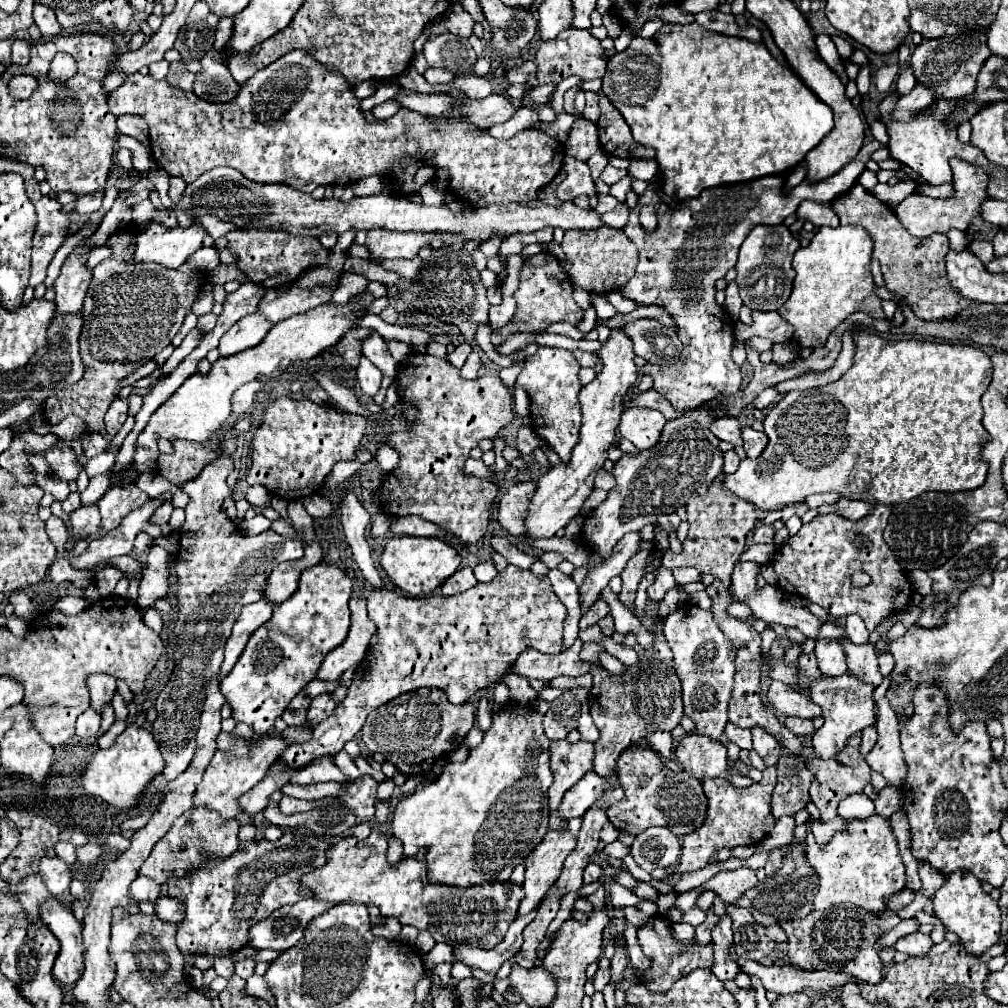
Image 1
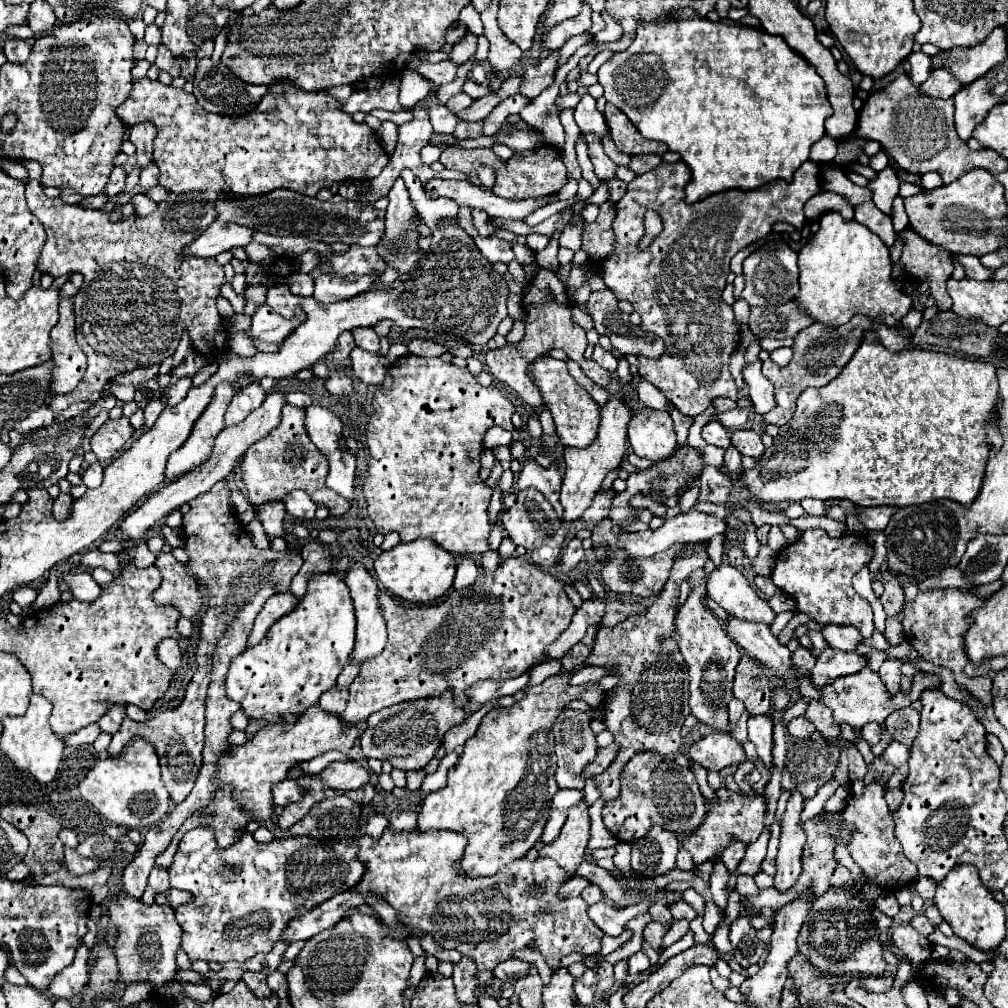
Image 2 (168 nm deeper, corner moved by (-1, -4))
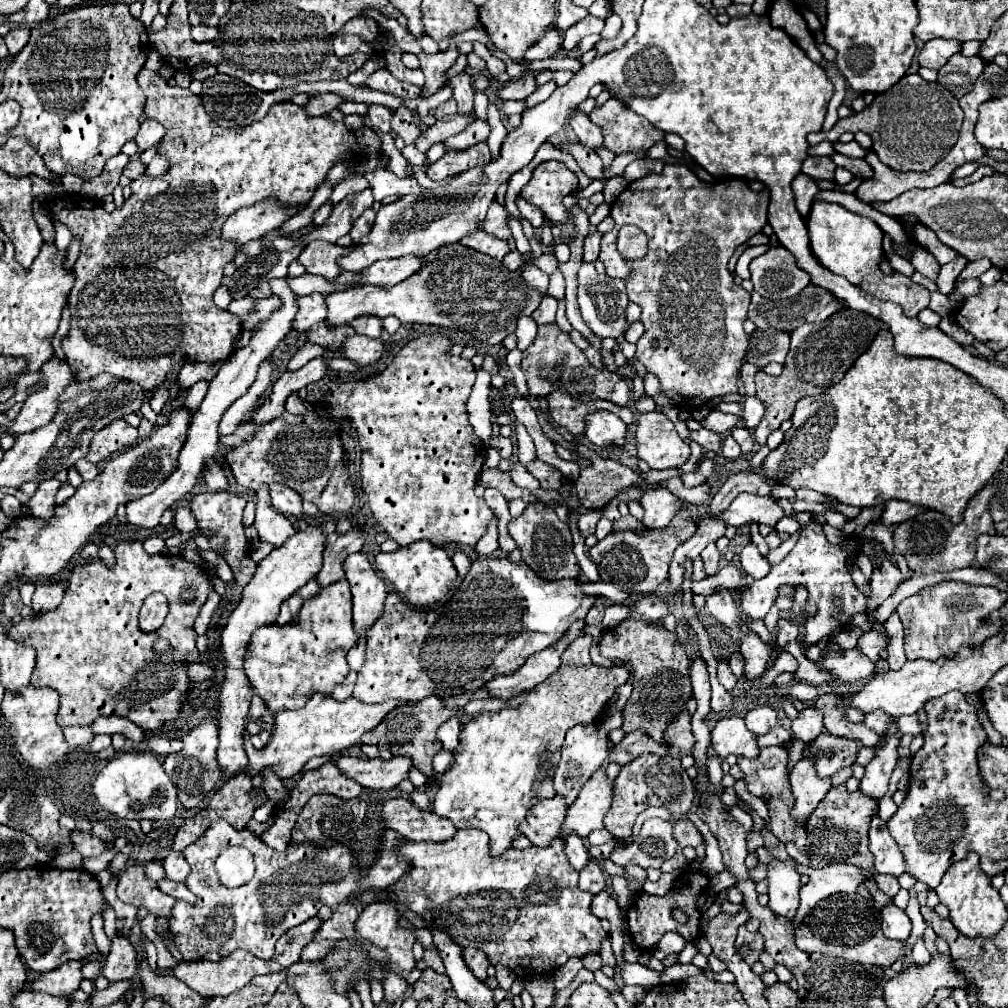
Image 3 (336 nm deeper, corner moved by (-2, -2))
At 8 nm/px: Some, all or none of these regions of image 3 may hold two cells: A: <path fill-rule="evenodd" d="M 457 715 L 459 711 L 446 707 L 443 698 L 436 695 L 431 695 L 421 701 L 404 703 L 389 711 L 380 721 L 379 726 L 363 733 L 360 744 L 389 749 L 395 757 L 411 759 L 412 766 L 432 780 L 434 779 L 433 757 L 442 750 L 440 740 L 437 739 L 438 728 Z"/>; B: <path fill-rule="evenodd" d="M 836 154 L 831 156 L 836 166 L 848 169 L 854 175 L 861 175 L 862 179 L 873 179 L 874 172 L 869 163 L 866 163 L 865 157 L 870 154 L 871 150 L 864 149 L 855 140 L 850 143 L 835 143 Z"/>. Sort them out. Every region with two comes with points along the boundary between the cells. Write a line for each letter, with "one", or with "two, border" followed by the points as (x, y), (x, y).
A: one
B: two, border (836, 152), (850, 156), (864, 159)

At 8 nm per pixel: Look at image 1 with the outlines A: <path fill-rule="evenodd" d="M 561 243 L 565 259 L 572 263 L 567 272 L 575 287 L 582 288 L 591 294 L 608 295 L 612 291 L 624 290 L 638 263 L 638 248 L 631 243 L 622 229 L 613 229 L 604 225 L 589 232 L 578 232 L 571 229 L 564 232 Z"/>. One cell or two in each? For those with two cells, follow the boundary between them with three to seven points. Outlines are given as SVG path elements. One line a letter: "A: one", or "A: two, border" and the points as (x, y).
A: one

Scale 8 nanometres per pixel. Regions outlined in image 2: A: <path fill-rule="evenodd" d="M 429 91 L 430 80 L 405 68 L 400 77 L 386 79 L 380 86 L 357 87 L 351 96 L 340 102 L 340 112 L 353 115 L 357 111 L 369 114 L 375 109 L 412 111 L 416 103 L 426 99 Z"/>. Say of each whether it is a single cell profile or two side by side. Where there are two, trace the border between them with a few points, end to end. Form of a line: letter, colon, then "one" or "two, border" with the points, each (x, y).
A: two, border (399, 77), (398, 103), (402, 108)

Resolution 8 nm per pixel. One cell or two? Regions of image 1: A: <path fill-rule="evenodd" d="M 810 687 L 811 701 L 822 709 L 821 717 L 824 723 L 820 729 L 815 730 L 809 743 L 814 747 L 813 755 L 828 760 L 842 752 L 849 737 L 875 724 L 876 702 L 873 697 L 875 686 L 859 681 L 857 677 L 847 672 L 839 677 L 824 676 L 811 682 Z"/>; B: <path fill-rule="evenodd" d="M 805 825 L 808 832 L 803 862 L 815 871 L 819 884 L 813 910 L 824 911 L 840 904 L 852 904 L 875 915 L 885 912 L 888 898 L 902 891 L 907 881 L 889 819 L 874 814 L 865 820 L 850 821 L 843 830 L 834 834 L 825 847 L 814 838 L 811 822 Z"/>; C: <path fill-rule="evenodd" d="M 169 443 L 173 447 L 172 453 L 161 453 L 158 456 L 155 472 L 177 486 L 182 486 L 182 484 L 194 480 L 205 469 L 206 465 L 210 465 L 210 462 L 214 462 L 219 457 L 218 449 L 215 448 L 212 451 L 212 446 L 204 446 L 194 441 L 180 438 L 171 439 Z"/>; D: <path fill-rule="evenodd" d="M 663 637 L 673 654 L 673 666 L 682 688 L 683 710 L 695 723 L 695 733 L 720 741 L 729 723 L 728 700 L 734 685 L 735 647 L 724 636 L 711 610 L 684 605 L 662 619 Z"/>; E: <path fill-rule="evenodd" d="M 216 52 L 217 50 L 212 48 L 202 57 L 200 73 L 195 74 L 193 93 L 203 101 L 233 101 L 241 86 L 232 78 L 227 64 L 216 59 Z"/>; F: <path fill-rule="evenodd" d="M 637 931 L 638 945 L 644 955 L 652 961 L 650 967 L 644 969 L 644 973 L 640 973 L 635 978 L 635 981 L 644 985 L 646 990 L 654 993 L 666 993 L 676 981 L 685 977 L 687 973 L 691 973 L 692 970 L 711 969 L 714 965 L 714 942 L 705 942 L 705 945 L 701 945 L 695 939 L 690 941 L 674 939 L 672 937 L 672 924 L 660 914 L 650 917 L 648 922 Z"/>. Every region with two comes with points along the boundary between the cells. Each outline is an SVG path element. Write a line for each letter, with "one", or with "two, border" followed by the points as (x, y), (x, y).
A: one
B: one
C: one
D: one
E: one
F: one

